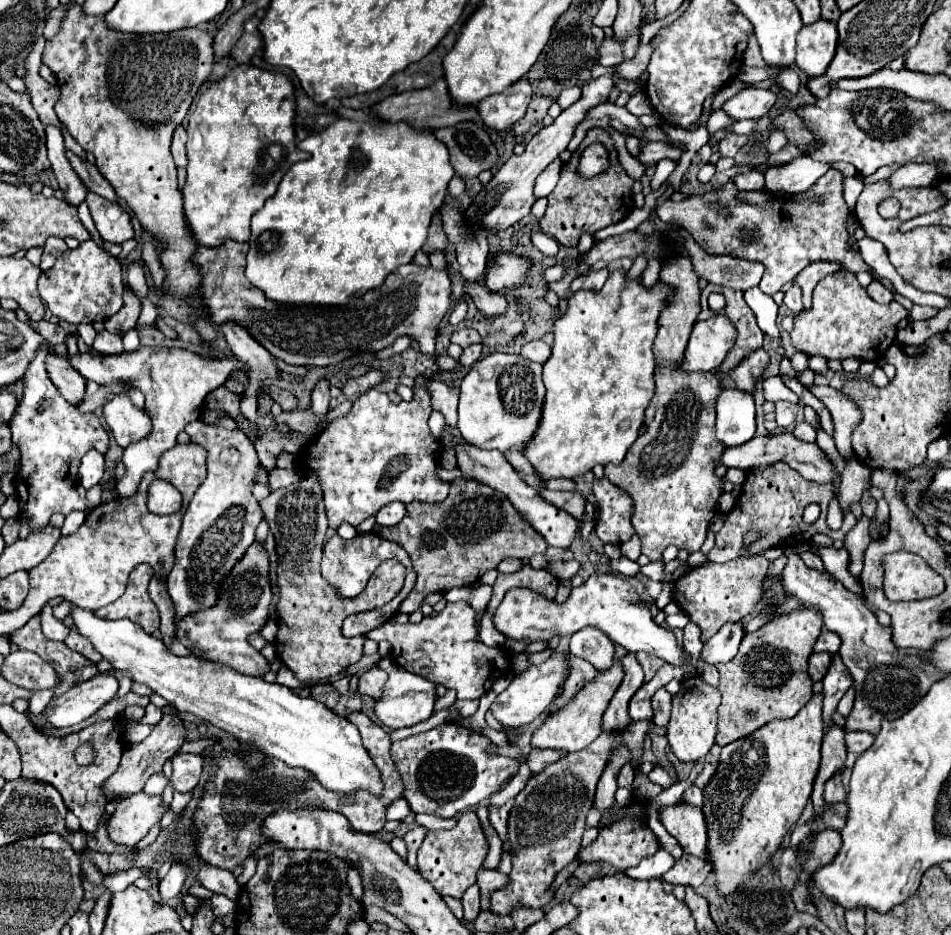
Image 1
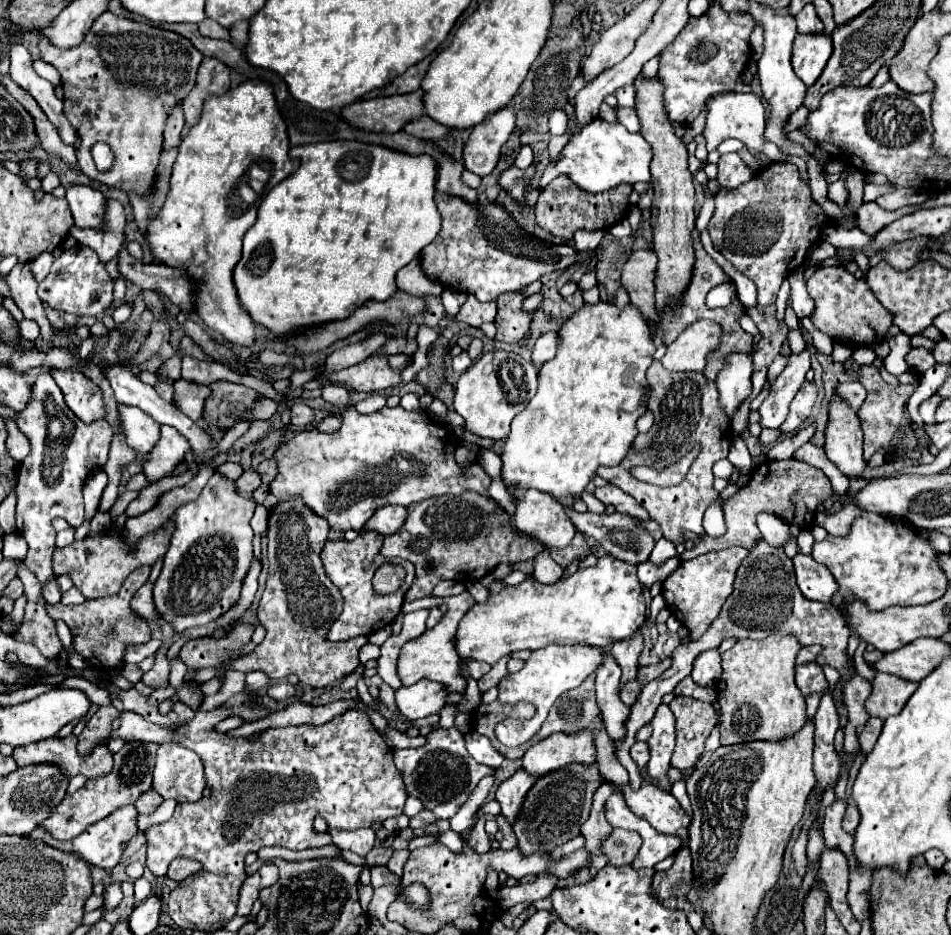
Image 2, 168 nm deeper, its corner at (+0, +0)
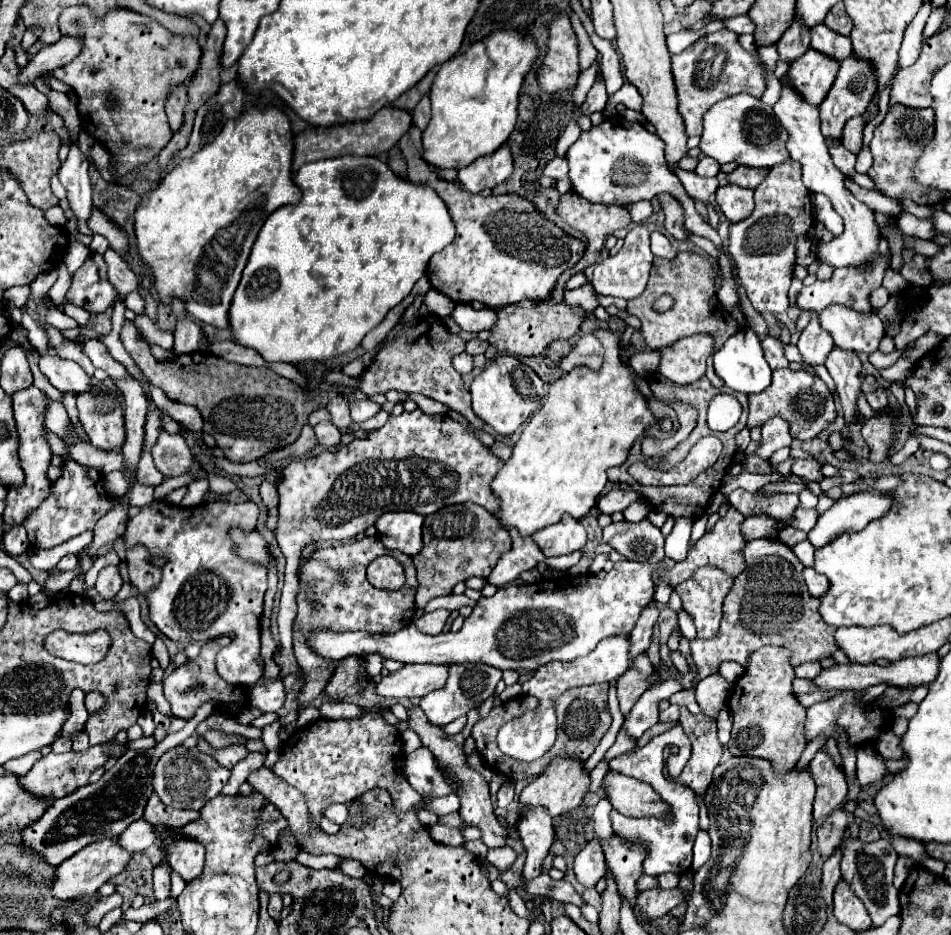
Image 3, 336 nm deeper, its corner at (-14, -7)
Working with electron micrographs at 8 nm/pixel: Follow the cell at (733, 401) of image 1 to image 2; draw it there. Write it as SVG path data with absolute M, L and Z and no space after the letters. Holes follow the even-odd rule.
M732 353L724 357L724 369L716 377L716 387L720 391L720 403L728 417L738 411L738 407L752 393L750 377L754 373L754 361L750 353Z

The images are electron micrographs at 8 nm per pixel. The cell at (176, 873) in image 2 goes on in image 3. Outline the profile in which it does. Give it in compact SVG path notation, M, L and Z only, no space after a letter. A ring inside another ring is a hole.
M154 826L158 840L164 840L168 860L186 882L192 882L198 878L204 870L204 848L202 844L196 844L192 840L180 840L180 836L172 836L170 828L166 826Z

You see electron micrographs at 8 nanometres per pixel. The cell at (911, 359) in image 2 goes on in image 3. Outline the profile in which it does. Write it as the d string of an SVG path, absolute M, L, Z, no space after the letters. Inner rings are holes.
M830 304L818 312L818 320L842 350L872 354L878 352L884 338L884 324L876 314L860 314L840 304Z

